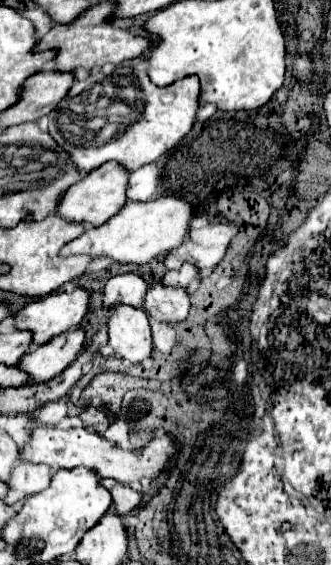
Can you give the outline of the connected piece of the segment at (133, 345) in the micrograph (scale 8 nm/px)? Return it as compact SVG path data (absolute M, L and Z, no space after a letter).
M114 307L108 321L110 345L114 351L130 363L142 363L152 357L154 341L148 323L148 315L134 307Z

